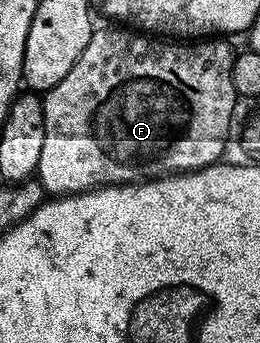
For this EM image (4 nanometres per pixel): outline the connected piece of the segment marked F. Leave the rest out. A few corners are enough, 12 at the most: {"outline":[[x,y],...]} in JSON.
{"outline":[[93,30],[43,96],[49,196],[225,158],[220,37]]}

